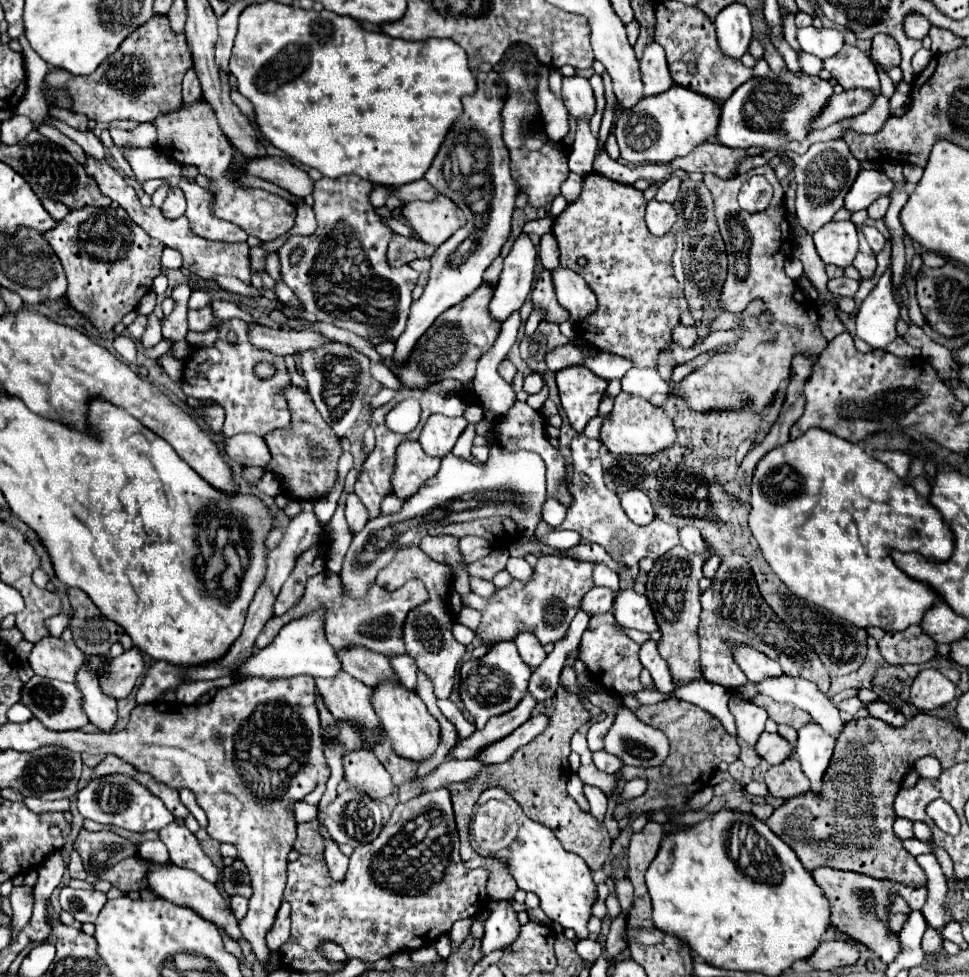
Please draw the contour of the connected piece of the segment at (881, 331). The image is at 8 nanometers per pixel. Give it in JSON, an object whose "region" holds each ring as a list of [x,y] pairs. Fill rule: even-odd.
{"region":[[[892,266],[886,268],[876,288],[862,302],[856,316],[856,334],[872,348],[886,348],[896,340],[896,324],[900,320],[900,304],[892,288]]]}

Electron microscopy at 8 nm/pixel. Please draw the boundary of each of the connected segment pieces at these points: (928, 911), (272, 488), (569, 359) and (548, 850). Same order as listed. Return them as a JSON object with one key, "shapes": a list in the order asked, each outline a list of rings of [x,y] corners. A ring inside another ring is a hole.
{"shapes":[[[[920,854],[916,856],[916,862],[922,866],[926,874],[926,886],[928,886],[928,898],[922,908],[922,914],[928,922],[928,926],[940,930],[948,922],[952,922],[952,912],[948,908],[948,884],[942,874],[942,868],[934,854]]],[[[266,472],[266,474],[256,482],[256,488],[258,488],[260,492],[268,494],[268,496],[278,496],[278,494],[280,494],[280,484],[276,484],[276,478],[274,478],[270,472]]],[[[566,344],[566,346],[556,346],[554,350],[550,350],[544,358],[548,370],[552,372],[558,372],[566,366],[572,366],[572,364],[582,364],[582,354],[578,352],[576,346],[572,344]]],[[[526,816],[520,818],[518,826],[520,828],[518,828],[518,836],[514,844],[510,844],[508,848],[502,848],[500,852],[484,852],[482,848],[476,848],[472,842],[470,844],[481,855],[502,860],[506,868],[510,870],[510,874],[514,876],[518,888],[526,892],[536,892],[536,896],[540,898],[540,908],[550,920],[562,924],[564,928],[574,928],[578,938],[586,938],[588,936],[586,922],[590,918],[592,904],[596,898],[596,886],[592,882],[590,868],[578,854],[566,852],[560,840],[554,836],[554,832],[548,830],[546,826]]]]}

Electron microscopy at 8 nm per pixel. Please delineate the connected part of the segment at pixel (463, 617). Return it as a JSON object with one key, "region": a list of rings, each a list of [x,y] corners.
{"region":[[[462,606],[460,614],[458,614],[458,622],[472,628],[472,630],[476,630],[480,626],[480,618],[482,618],[482,614],[478,610],[468,608],[468,606]]]}

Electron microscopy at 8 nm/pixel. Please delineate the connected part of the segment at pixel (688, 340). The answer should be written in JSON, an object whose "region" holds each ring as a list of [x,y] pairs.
{"region":[[[676,326],[674,328],[674,332],[672,332],[672,340],[678,344],[678,346],[682,346],[682,348],[690,348],[694,342],[696,342],[696,338],[698,338],[698,334],[696,334],[696,330],[694,328],[686,328],[686,326]]]}

